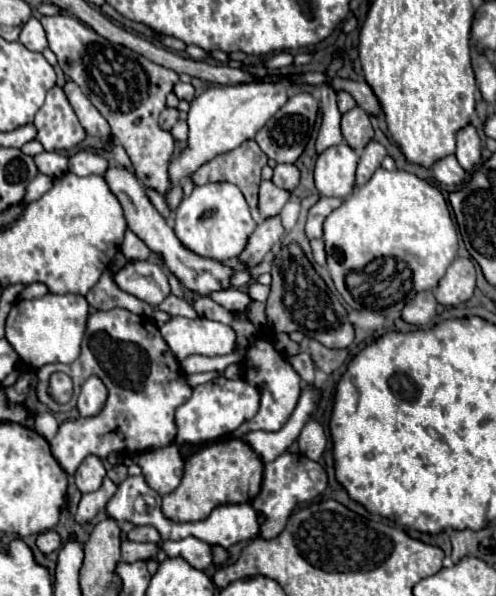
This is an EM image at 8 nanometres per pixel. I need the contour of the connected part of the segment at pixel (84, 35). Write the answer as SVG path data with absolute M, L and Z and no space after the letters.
M41 16L39 18L49 48L57 56L57 64L63 74L73 80L81 92L91 100L91 104L109 122L113 136L127 150L135 176L147 188L155 188L165 194L169 186L167 166L173 158L175 140L171 132L159 128L159 114L165 108L165 96L179 82L179 74L165 66L159 66L145 56L101 38L95 30L89 30L79 18L73 16Z

